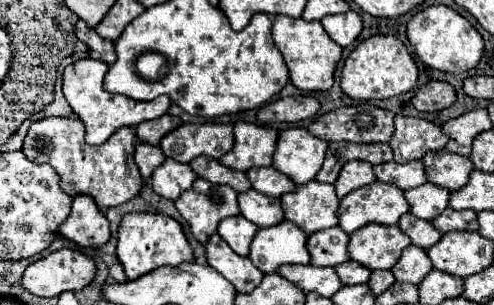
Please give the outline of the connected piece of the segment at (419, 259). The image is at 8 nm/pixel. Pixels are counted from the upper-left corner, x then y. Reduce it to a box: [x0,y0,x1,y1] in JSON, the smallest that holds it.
[391,245,433,285]

